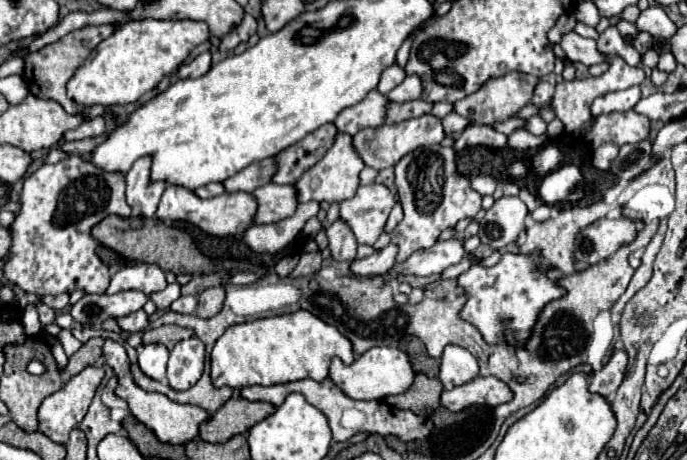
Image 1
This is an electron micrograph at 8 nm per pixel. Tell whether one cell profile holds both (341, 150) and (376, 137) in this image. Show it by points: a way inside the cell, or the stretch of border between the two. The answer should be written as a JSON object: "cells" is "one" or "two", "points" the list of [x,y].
{"cells":"two","points":[[353,136],[354,149],[357,149],[357,152],[359,153],[359,156],[361,156],[362,161],[366,164],[366,167]]}

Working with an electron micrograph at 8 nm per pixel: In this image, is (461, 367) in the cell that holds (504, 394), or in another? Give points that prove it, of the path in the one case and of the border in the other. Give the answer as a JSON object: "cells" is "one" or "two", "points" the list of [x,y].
{"cells":"two","points":[[444,389],[452,390],[457,386],[471,382],[471,380],[480,375]]}

